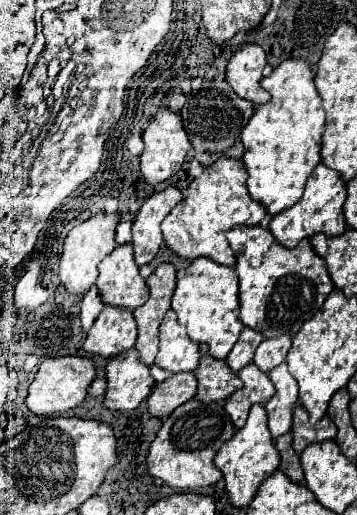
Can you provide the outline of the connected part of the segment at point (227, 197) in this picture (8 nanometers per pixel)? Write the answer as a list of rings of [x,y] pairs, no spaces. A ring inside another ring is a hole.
[[[222,158],[212,166],[206,166],[204,172],[184,190],[184,198],[172,208],[172,212],[162,222],[164,242],[182,258],[206,256],[218,264],[232,266],[234,254],[228,246],[226,232],[238,224],[260,224],[266,216],[266,208],[260,202],[254,202],[246,188],[246,170],[242,160]]]

